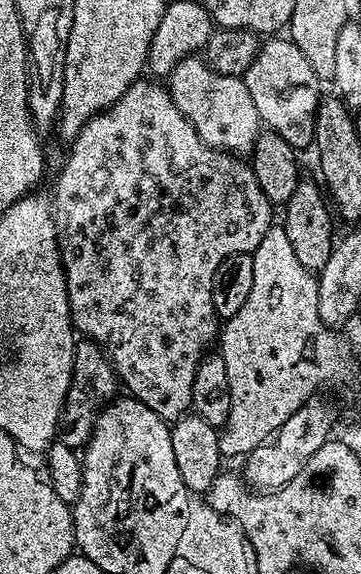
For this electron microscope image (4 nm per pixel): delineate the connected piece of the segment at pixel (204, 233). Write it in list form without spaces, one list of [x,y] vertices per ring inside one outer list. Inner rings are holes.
[[[146,80],[134,81],[132,87],[124,91],[124,95],[111,109],[97,113],[91,121],[84,123],[80,135],[69,142],[62,169],[56,174],[58,182],[54,185],[52,200],[58,250],[62,253],[62,266],[68,283],[70,319],[74,322],[75,330],[106,351],[106,356],[114,365],[114,372],[118,374],[119,382],[125,388],[126,385],[130,388],[127,390],[137,401],[152,407],[152,411],[156,411],[156,415],[160,415],[167,423],[173,423],[191,412],[192,385],[196,379],[198,364],[211,352],[210,344],[213,341],[215,344],[220,337],[220,318],[212,303],[216,271],[220,263],[224,263],[224,259],[237,253],[253,254],[254,249],[260,247],[260,239],[264,239],[264,235],[272,227],[272,206],[264,191],[260,191],[260,183],[256,183],[256,175],[249,164],[241,156],[205,145],[200,135],[196,135],[196,127],[192,127],[192,123],[184,119],[180,107],[172,103],[169,88],[157,80]]]

